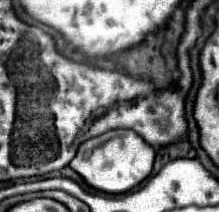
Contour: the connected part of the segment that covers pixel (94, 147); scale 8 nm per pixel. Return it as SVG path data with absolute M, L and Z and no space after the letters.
M111 129L99 137L81 143L75 159L71 161L71 169L75 169L93 189L109 195L119 195L131 191L151 175L153 159L155 149L137 133L133 133L131 129Z

